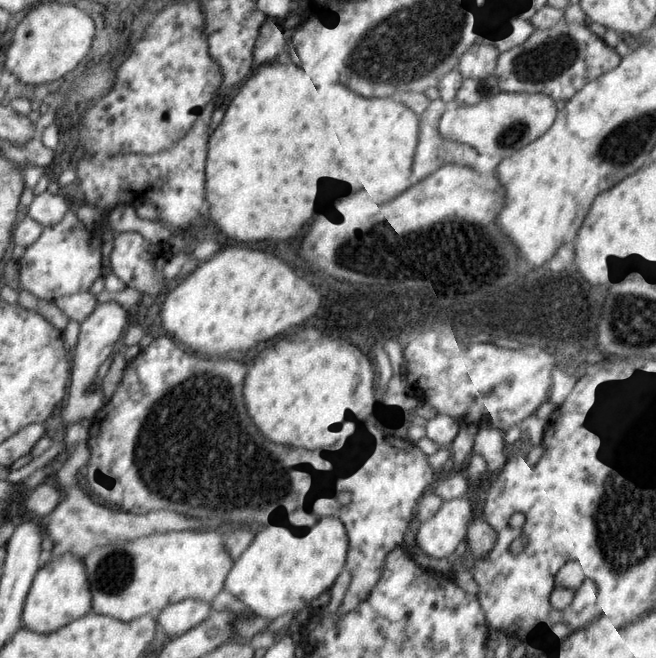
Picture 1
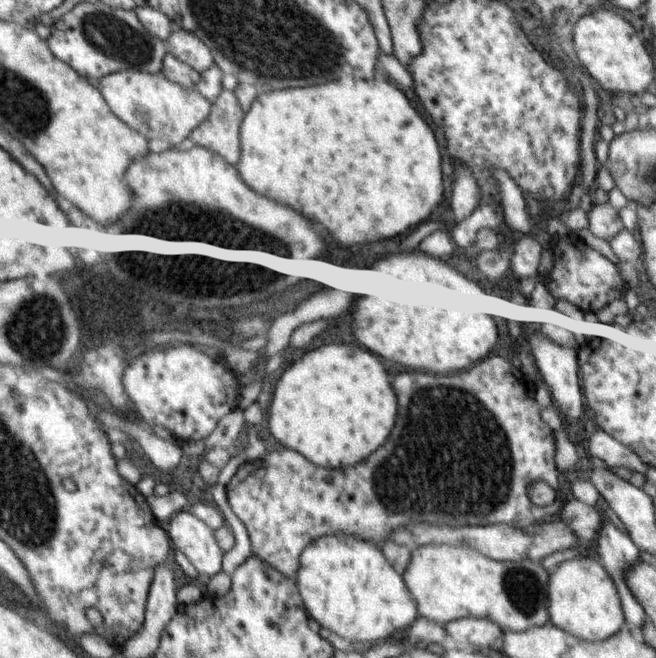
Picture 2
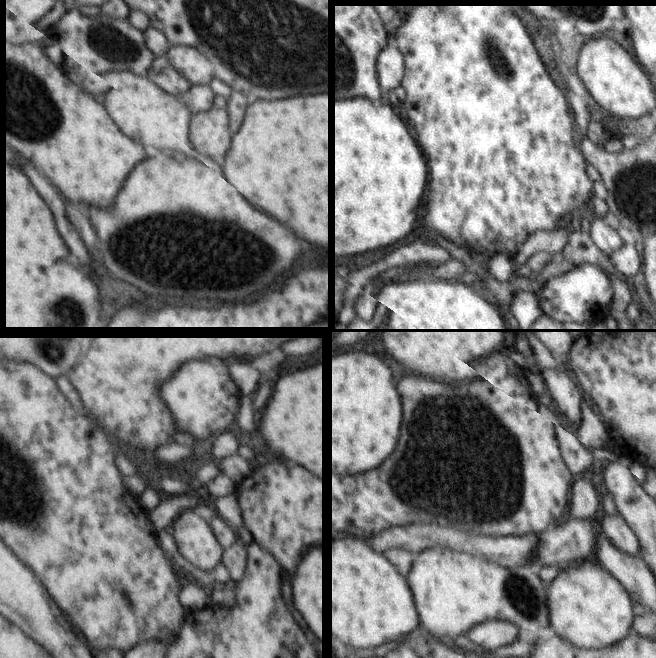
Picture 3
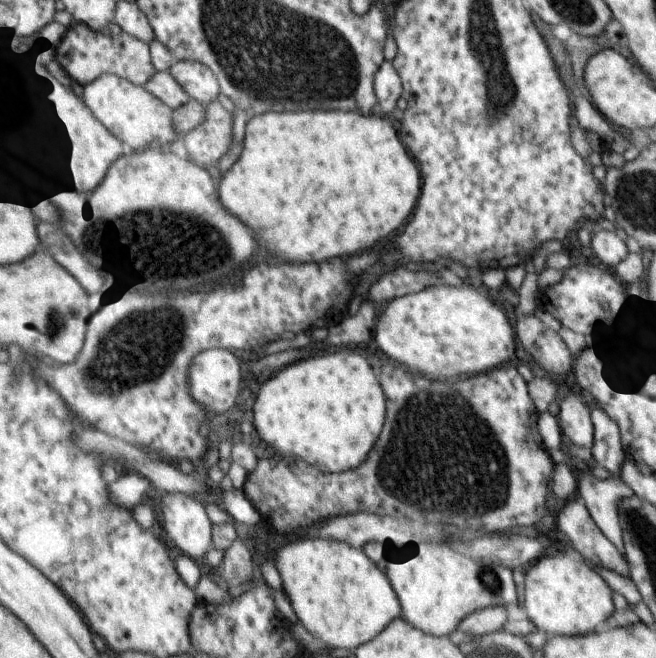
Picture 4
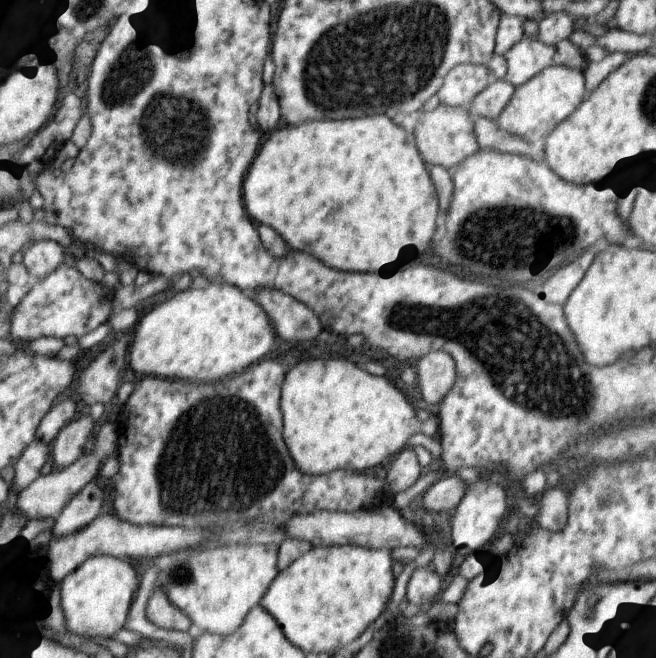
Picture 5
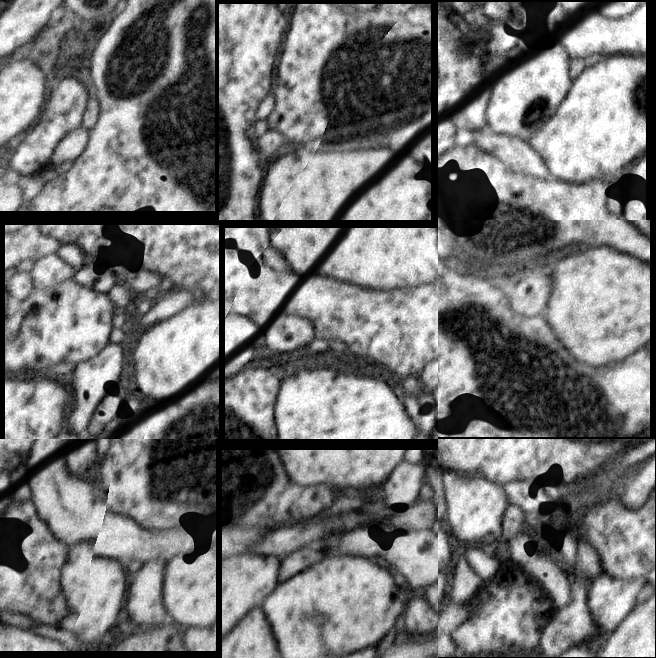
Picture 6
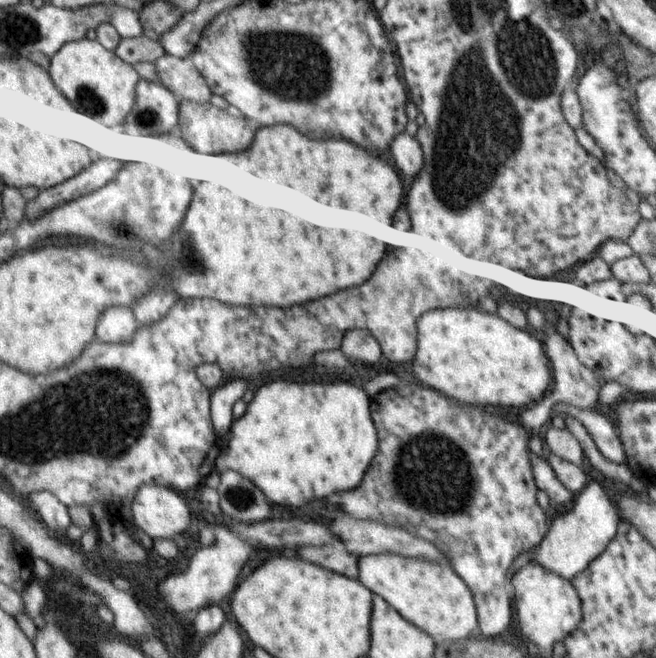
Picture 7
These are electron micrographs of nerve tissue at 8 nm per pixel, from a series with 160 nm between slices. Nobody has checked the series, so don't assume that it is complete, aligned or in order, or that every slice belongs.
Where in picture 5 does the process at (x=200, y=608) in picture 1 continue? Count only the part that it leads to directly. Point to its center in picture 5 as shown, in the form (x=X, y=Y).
(x=159, y=612)

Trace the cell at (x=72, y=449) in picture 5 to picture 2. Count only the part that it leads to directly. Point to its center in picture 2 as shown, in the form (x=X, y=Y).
(x=558, y=368)

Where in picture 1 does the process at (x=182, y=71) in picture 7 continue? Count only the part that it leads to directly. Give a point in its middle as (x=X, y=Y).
(x=479, y=61)

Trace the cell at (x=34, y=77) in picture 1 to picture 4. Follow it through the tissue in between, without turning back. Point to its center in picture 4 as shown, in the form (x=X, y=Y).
(x=627, y=96)

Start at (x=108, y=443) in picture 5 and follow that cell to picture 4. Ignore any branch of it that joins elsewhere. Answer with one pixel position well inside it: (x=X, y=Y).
(x=602, y=498)

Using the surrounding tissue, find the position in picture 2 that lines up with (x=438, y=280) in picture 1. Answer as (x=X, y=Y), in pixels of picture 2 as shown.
(x=221, y=276)

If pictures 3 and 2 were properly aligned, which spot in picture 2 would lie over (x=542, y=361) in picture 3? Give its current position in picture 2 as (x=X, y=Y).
(x=545, y=371)

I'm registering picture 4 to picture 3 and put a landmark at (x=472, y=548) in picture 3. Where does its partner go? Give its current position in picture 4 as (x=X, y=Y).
(x=460, y=540)

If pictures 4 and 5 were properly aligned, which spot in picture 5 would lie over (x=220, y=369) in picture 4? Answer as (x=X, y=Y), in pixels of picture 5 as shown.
(x=435, y=369)

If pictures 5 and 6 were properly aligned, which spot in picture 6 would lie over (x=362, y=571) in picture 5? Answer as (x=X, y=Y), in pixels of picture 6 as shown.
(x=355, y=582)

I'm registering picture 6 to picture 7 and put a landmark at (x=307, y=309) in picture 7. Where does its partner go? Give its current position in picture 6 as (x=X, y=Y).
(x=338, y=302)

